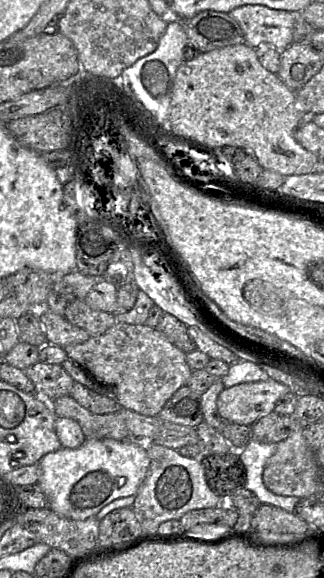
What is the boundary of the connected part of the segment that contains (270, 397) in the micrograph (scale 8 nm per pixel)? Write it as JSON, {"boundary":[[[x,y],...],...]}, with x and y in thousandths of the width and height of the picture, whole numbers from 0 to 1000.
{"boundary":[[[836,654],[694,670],[670,687],[670,708],[710,732],[778,737],[846,709],[852,696],[895,678],[889,668]]]}

